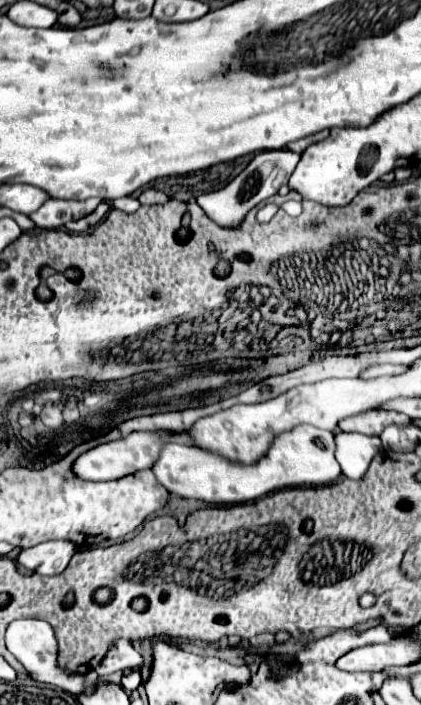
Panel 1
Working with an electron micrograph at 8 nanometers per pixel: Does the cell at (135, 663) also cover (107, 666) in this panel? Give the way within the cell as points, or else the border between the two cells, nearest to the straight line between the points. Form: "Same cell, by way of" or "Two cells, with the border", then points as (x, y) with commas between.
Same cell, by way of (121, 665)

